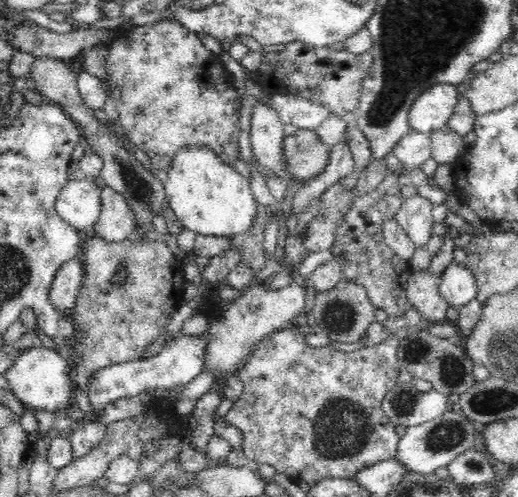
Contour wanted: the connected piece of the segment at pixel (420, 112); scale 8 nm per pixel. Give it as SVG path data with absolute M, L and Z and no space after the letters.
M437 84L415 100L409 111L410 128L415 132L431 133L447 126L459 100L457 87Z

